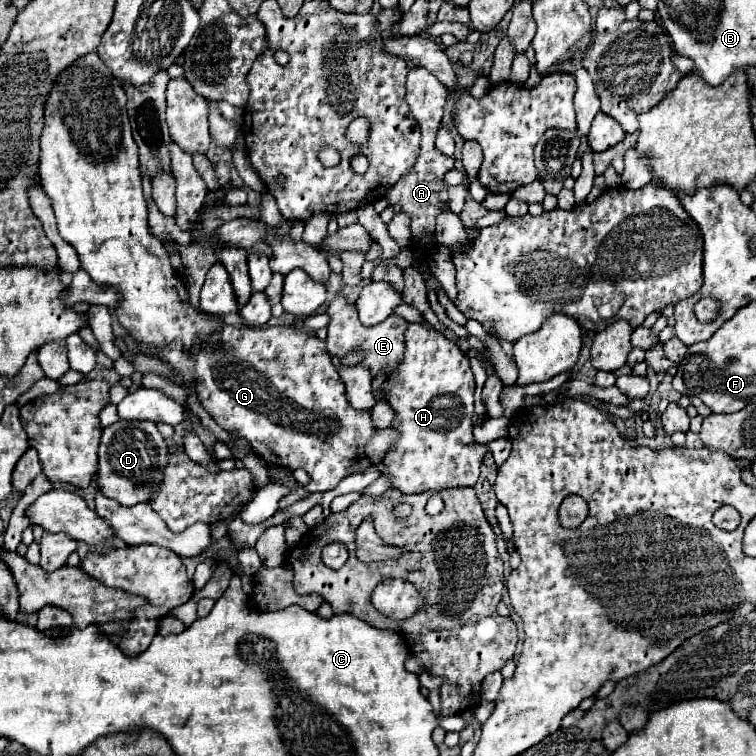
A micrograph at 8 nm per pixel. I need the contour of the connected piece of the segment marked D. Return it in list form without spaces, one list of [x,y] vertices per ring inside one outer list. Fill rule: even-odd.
[[[116,422],[102,430],[98,450],[98,486],[100,490],[120,502],[122,506],[134,506],[138,502],[150,502],[150,496],[162,486],[164,468],[168,464],[168,444],[160,436],[154,422]]]

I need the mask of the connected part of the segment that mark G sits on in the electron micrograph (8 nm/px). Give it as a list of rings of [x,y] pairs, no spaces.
[[[224,326],[218,338],[210,338],[196,356],[188,356],[178,346],[170,346],[170,350],[154,350],[150,346],[138,344],[126,334],[128,342],[122,342],[122,336],[116,338],[118,348],[124,352],[126,346],[150,350],[150,354],[158,354],[166,358],[174,366],[174,380],[178,384],[198,382],[196,394],[206,408],[206,412],[228,432],[238,432],[246,438],[252,450],[262,456],[268,466],[284,466],[290,470],[304,468],[310,472],[312,482],[308,484],[310,492],[326,492],[334,490],[340,480],[350,474],[366,472],[372,468],[370,458],[366,456],[366,444],[376,432],[372,424],[370,410],[356,410],[348,398],[344,382],[338,370],[332,364],[332,356],[326,352],[326,342],[320,338],[308,336],[304,328],[296,326],[270,326],[270,328],[236,328]]]

